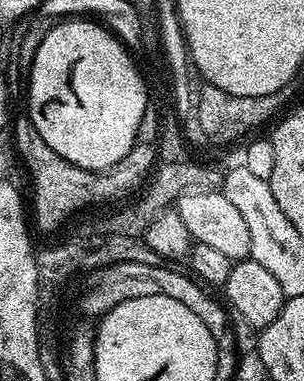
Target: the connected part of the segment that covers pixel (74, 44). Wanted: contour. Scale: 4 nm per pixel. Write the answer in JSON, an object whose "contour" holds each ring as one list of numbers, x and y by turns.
{"contour":[[61,20,54,24,43,36,43,44,31,59,33,66,29,70,29,110,27,116,33,122,33,127,39,132,47,145,55,148,63,160,71,160,79,168,88,170,106,170,127,152,137,142,139,120,143,120,146,106,151,98,145,91,145,82,133,63,134,56,114,32,104,25,96,26,93,20]]}

